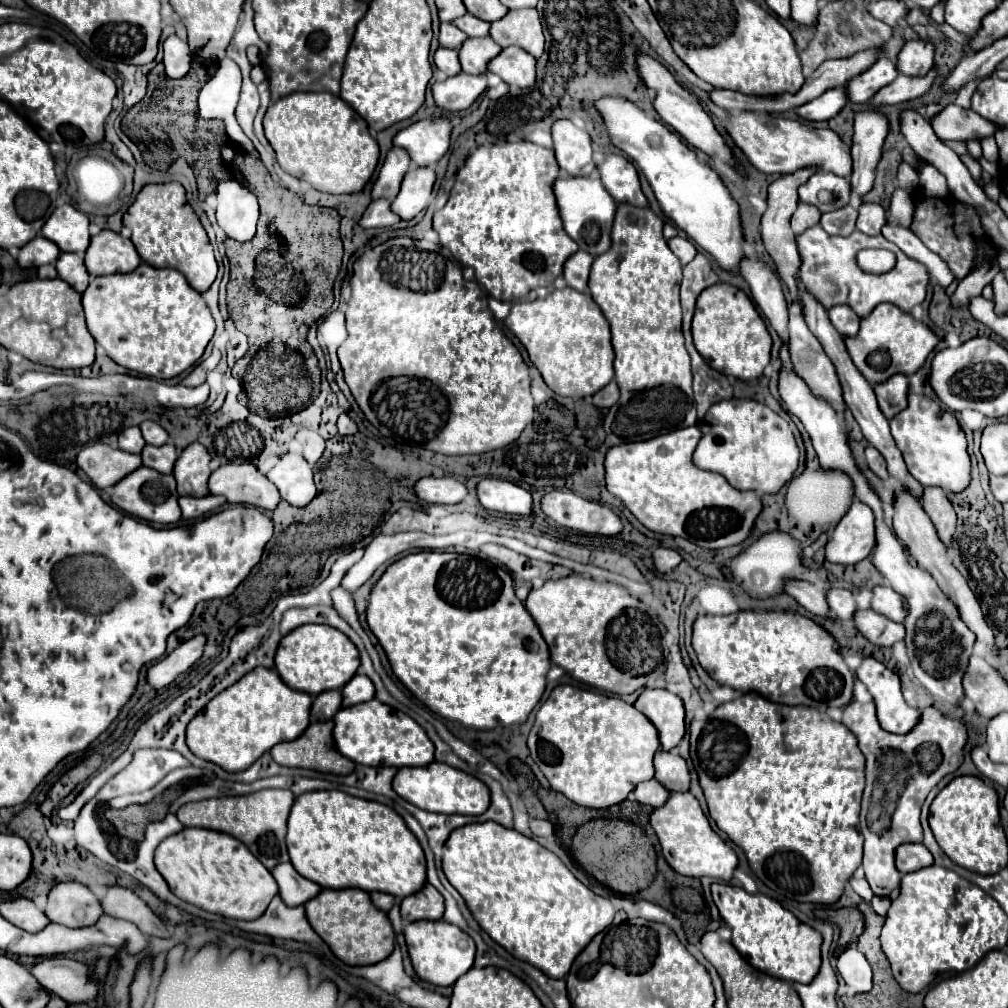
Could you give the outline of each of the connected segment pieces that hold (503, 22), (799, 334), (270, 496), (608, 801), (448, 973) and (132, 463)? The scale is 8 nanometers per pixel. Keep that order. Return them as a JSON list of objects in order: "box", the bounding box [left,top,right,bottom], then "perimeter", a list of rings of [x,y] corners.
[{"box":[489,9,545,59],"perimeter":[[[537,9],[509,11],[505,17],[491,23],[489,35],[501,47],[517,45],[527,53],[531,53],[535,59],[543,55],[545,37],[543,37],[543,27],[541,27]]]},{"box":[789,311,845,413],"perimeter":[[[795,311],[789,315],[789,347],[793,349],[793,365],[797,365],[797,373],[801,373],[801,377],[821,393],[821,397],[829,397],[829,401],[837,405],[837,413],[843,413],[845,403],[833,363],[825,355],[817,337],[809,333],[803,317]]]},{"box":[209,463,281,511],"perimeter":[[[229,463],[215,469],[209,477],[211,495],[227,497],[227,503],[255,505],[273,511],[281,497],[277,487],[249,463]]]},{"box":[529,685,659,809],"perimeter":[[[557,685],[535,715],[529,733],[529,751],[553,791],[563,793],[577,805],[601,809],[625,801],[637,783],[653,777],[653,755],[659,751],[659,741],[653,723],[621,697],[609,697],[573,685]]]},{"box":[405,921,475,987],"perimeter":[[[413,921],[405,927],[405,941],[409,947],[409,957],[415,967],[415,973],[433,985],[449,987],[453,985],[465,971],[473,967],[475,959],[475,943],[473,939],[461,931],[457,925],[439,921]]]},{"box":[77,443,141,489],"perimeter":[[[89,443],[77,455],[77,465],[89,475],[91,483],[99,489],[117,485],[125,475],[141,467],[141,455],[113,449],[103,443]]]}]

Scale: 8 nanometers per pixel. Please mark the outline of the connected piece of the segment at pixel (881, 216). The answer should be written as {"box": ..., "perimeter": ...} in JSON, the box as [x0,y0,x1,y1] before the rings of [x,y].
{"box":[857,203,885,235],"perimeter":[[[861,203],[857,217],[857,229],[865,235],[879,235],[885,225],[885,209],[877,203]]]}

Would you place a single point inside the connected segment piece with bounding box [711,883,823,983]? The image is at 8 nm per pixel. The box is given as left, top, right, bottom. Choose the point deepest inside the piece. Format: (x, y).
(773, 940)

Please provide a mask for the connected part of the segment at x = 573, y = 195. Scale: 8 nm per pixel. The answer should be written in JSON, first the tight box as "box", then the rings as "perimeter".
{"box":[553,173,617,257],"perimeter":[[[597,173],[589,177],[559,177],[553,183],[553,193],[557,199],[557,207],[561,205],[559,215],[563,219],[563,227],[569,233],[569,237],[579,245],[579,249],[587,251],[593,257],[605,253],[611,245],[611,223],[617,205],[615,199],[609,197],[607,189],[601,185]]]}

